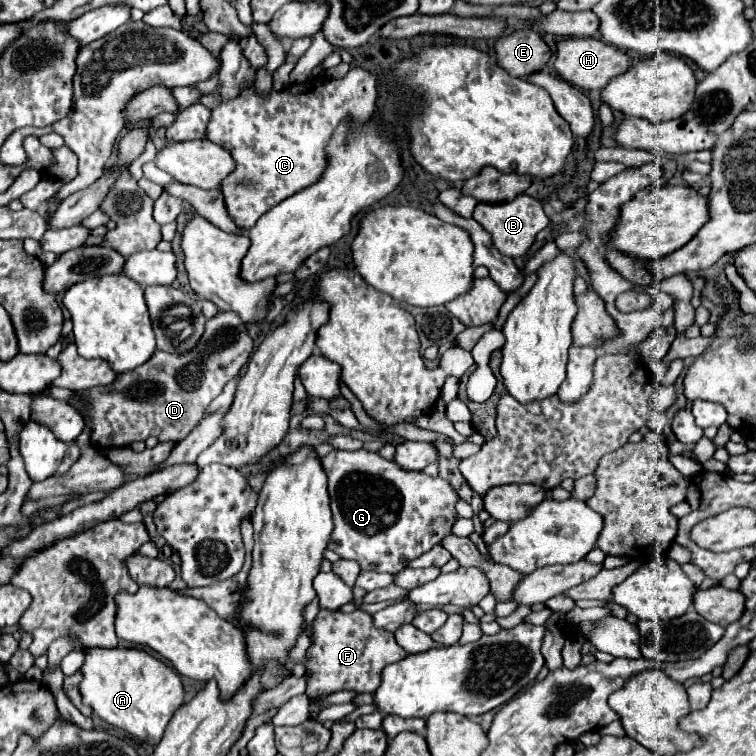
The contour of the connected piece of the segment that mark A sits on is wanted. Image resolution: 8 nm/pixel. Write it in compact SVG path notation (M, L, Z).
M90 648L82 664L82 698L110 726L124 730L136 742L162 734L174 712L184 704L184 686L172 666L144 650Z

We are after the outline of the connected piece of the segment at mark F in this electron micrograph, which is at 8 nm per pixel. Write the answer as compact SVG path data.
M320 608L316 620L312 622L312 644L306 650L306 696L316 698L324 694L332 694L338 690L354 690L354 692L376 692L382 680L382 670L398 660L404 660L406 652L396 644L392 632L380 632L376 624L372 624L372 614L364 610L354 610L352 614L344 614L340 610Z

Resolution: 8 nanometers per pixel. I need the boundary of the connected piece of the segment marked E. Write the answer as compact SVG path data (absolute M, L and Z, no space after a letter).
M514 30L496 42L498 66L502 66L510 76L528 78L540 72L552 58L552 50L534 30Z

